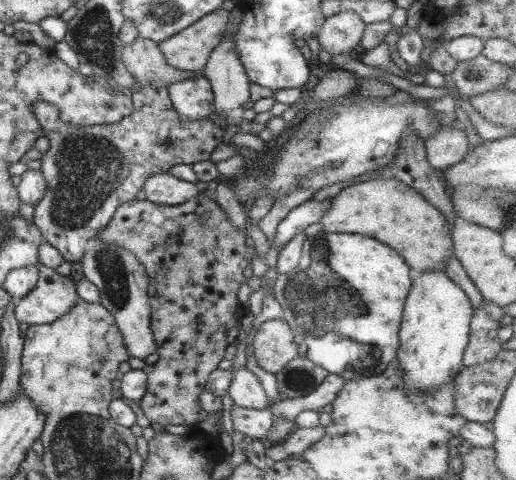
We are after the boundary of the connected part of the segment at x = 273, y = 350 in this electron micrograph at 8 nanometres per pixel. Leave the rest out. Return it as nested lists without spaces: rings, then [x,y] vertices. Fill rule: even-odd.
[[[268,320],[261,325],[253,338],[252,353],[263,370],[276,374],[298,356],[295,334],[282,320]]]

